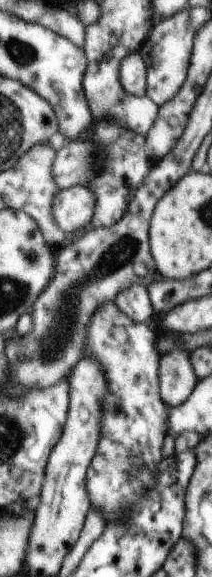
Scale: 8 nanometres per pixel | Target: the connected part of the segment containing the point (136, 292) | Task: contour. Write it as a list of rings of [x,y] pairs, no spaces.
[[[133,284],[126,288],[116,295],[114,302],[126,316],[138,323],[148,322],[155,313],[148,290],[141,284]]]

